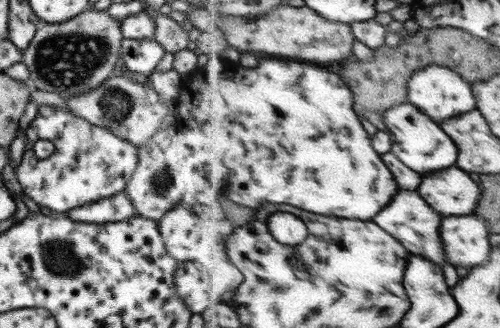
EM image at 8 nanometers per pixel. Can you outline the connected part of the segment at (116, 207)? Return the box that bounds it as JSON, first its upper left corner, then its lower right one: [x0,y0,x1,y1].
[69,192,136,224]

